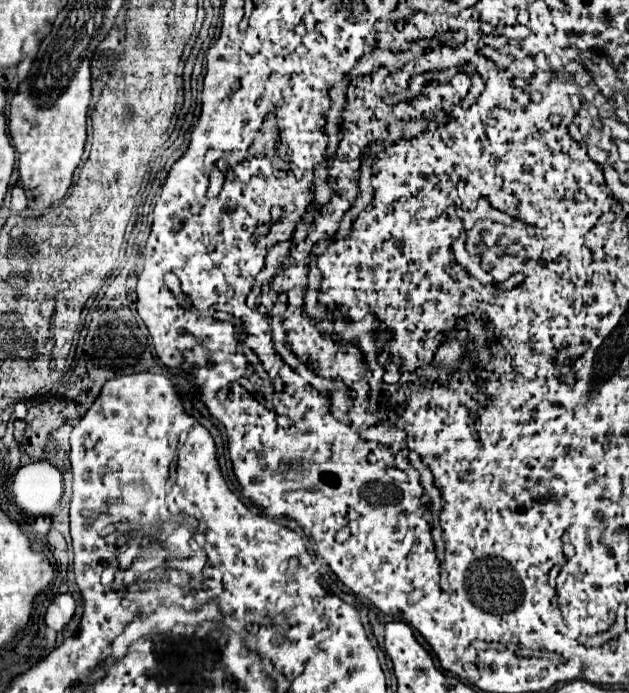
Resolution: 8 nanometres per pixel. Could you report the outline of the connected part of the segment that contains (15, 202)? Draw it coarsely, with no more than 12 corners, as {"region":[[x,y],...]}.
{"region":[[21,184],[11,192],[11,208],[21,212],[27,208],[27,196]]}

